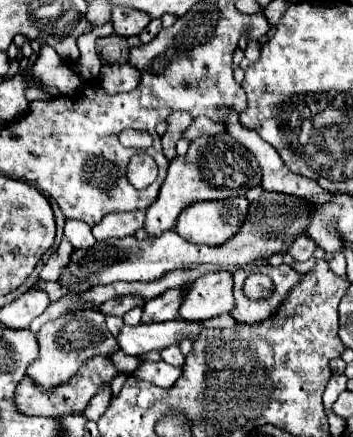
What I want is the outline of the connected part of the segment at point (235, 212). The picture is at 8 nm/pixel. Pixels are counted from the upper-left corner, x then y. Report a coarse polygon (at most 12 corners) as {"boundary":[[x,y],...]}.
{"boundary":[[249,201],[193,203],[175,231],[221,245],[241,229]]}

